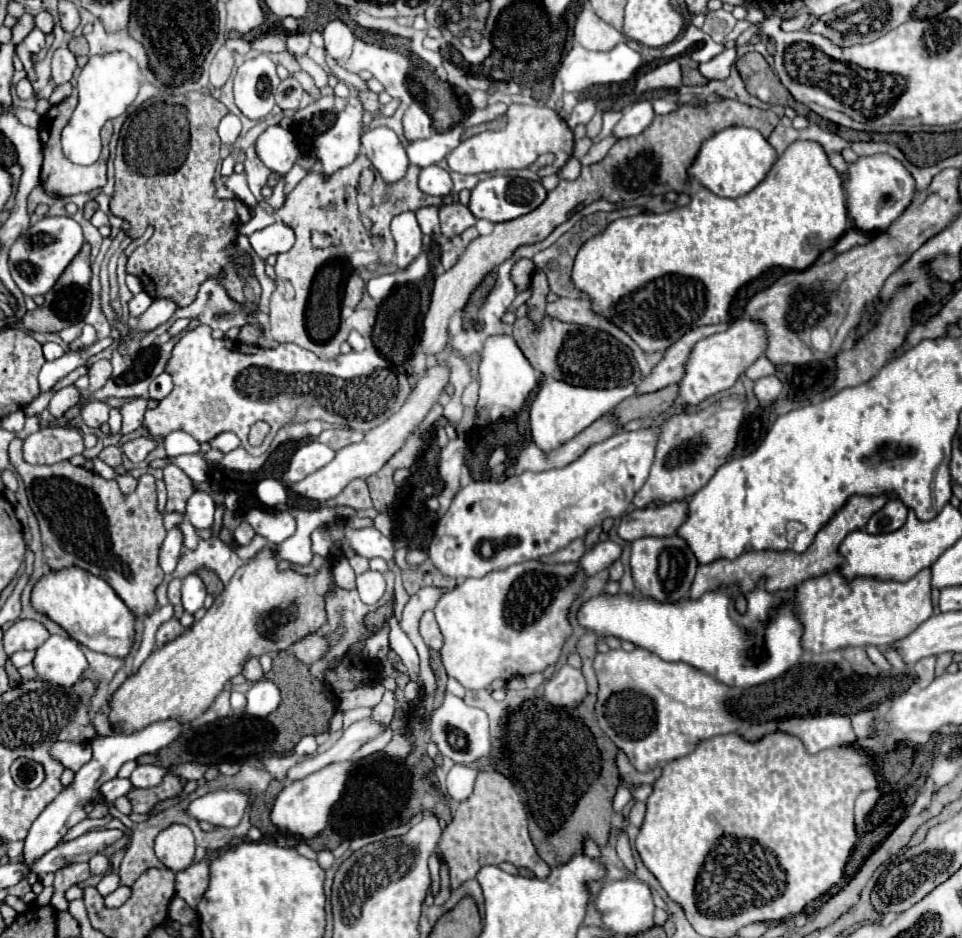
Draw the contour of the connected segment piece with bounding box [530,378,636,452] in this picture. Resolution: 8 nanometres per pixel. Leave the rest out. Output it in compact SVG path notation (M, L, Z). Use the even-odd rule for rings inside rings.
M546 378L540 386L536 398L530 404L530 430L532 440L542 452L550 452L582 430L586 430L594 420L598 420L602 414L612 410L618 402L636 393L634 383L626 388L614 388L614 390L598 390L598 388L582 388L582 386L570 386L566 382L558 382L554 378Z

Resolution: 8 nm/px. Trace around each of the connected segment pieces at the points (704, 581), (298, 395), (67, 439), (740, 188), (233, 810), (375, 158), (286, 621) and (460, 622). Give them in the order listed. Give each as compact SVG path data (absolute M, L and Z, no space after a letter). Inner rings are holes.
M884 492L880 496L850 496L846 500L846 504L828 520L828 524L816 534L814 542L808 546L806 552L798 554L798 552L792 552L792 550L784 550L784 552L776 552L776 550L762 550L762 552L746 552L742 556L738 556L736 560L726 560L726 558L720 558L720 560L714 560L710 564L700 564L698 566L698 572L696 572L696 578L692 582L692 588L690 588L690 596L692 598L700 598L704 592L708 590L716 590L718 586L732 586L736 582L740 582L740 588L742 592L748 592L756 586L756 582L766 576L766 590L768 592L776 592L780 588L794 588L798 584L802 584L804 580L808 580L810 576L820 576L820 574L826 574L826 572L832 572L836 570L844 560L842 560L842 554L838 552L842 540L854 532L854 530L860 530L866 526L868 518L878 512L888 500L892 498L890 492Z
M200 324L198 328L186 332L174 346L172 358L166 366L166 372L174 380L174 390L152 410L146 410L144 426L150 428L148 438L136 438L122 446L124 454L132 462L142 462L146 454L156 446L152 442L152 436L166 438L174 430L188 432L198 442L210 442L222 432L234 432L242 446L254 454L260 456L270 446L274 434L292 422L304 422L304 420L326 420L330 424L350 426L360 432L368 432L370 428L376 428L378 424L386 422L398 408L404 404L404 400L410 394L410 384L406 376L398 376L394 370L388 368L388 362L378 356L378 352L350 352L340 354L336 360L320 360L316 354L298 348L296 344L278 344L276 348L258 348L250 344L242 344L238 340L216 340L212 338L212 328ZM256 422L270 424L270 434L260 446L250 446L248 432L252 424Z
M48 426L24 440L24 460L28 464L56 464L82 454L82 432L74 426Z
M734 126L734 128L726 128L718 134L714 134L712 138L708 138L702 144L702 148L690 168L690 176L692 176L694 184L706 186L708 190L712 190L718 196L738 198L738 196L744 196L750 190L754 190L766 178L766 174L770 172L770 168L774 166L776 160L778 160L776 150L756 128Z
M216 790L190 802L188 812L198 820L206 820L214 826L232 828L242 820L246 808L246 794L234 790Z
M376 126L362 130L360 140L362 152L368 156L368 160L374 164L374 168L382 174L382 178L388 184L398 182L406 174L408 168L406 150L390 128Z
M266 548L258 552L232 576L230 584L214 598L214 604L202 620L176 640L156 648L140 672L128 676L112 696L110 724L114 730L136 732L168 718L192 722L208 710L226 682L242 672L250 656L276 656L308 632L326 626L324 594L330 582L330 564L316 576L302 576L292 570L278 572L276 564L274 550Z
M530 560L530 562L522 562L522 564L514 564L506 570L494 570L494 572L488 572L484 578L466 578L464 582L460 582L454 590L446 592L440 602L436 604L434 608L434 614L436 614L436 620L438 620L438 626L444 634L444 646L440 650L440 656L442 656L442 662L444 662L444 668L446 668L446 674L450 678L456 678L464 688L468 690L484 690L492 684L492 680L496 678L502 678L502 680L508 680L512 676L524 676L524 674L530 674L530 672L544 672L548 666L554 666L560 658L560 650L562 650L562 644L566 640L566 636L570 636L570 622L566 618L566 612L568 608L572 606L576 594L580 592L582 584L586 582L580 566L576 562L572 564L542 564L538 560Z

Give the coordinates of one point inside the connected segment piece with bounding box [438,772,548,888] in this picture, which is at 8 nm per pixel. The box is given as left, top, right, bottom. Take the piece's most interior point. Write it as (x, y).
(490, 827)

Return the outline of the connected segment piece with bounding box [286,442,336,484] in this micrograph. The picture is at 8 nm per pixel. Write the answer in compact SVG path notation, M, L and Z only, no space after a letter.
M308 442L308 444L300 446L290 460L290 466L286 472L288 482L294 484L294 482L306 478L310 472L316 472L318 468L326 466L334 456L336 456L336 452L320 442Z

